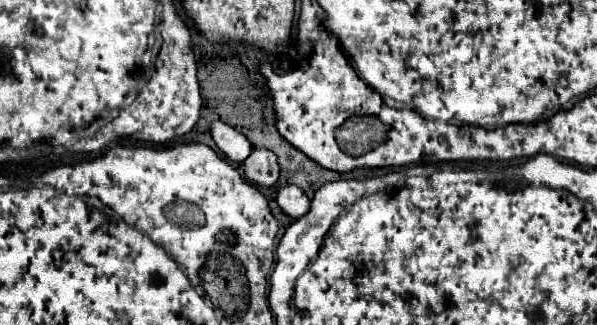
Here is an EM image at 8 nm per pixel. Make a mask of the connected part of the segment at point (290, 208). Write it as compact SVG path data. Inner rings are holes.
M286 186L286 188L280 188L280 192L278 192L278 204L288 216L300 218L300 216L308 214L310 198L304 192L300 192L300 188Z

